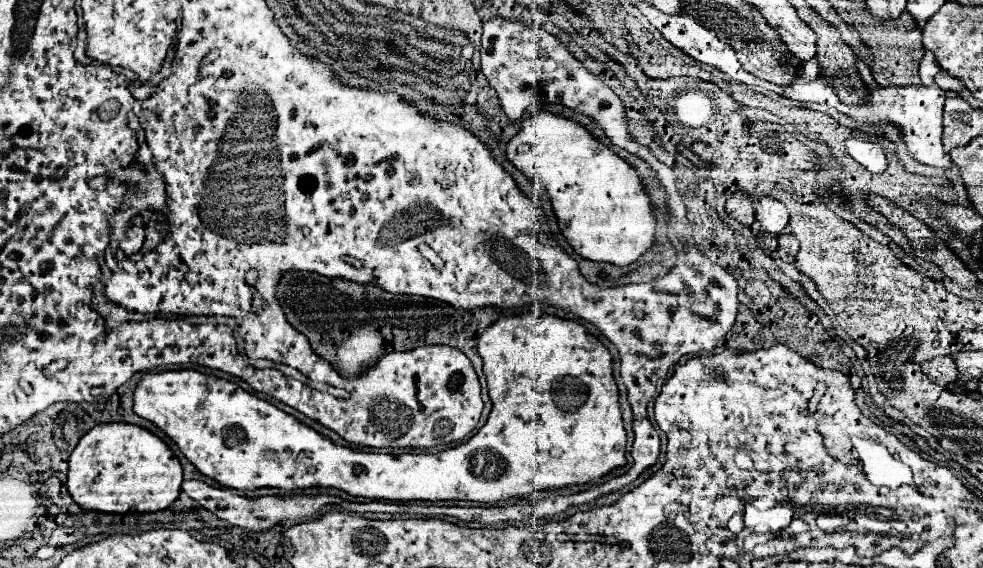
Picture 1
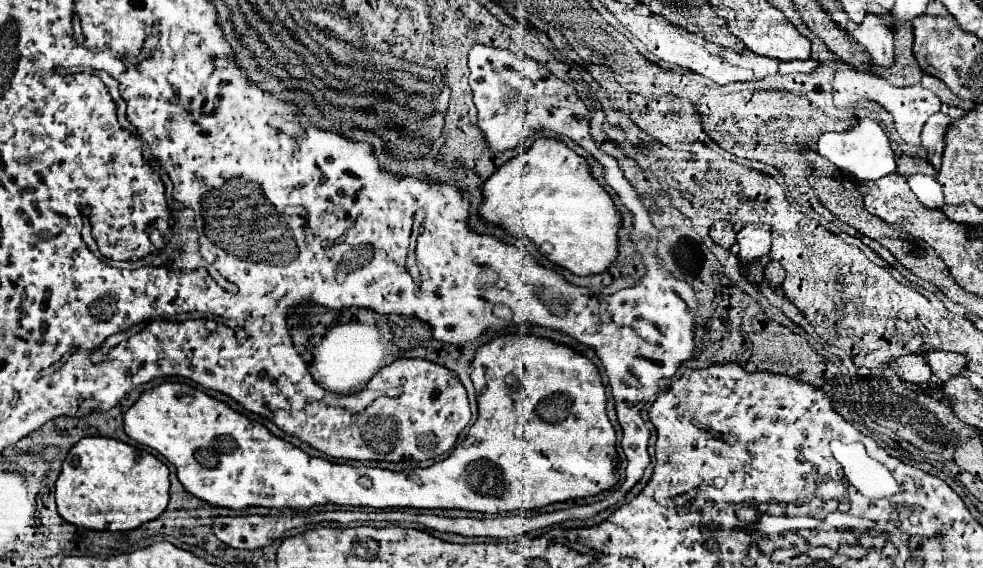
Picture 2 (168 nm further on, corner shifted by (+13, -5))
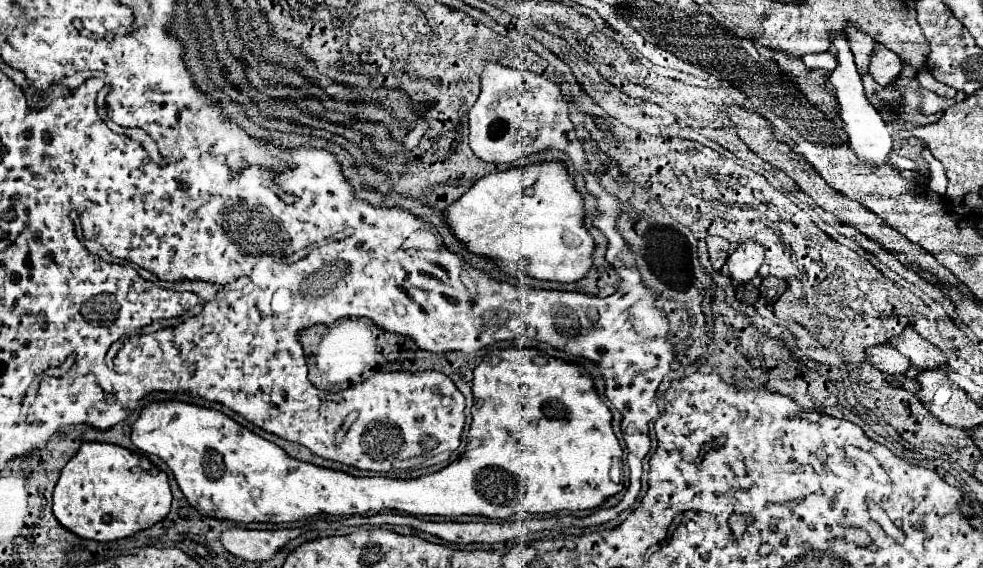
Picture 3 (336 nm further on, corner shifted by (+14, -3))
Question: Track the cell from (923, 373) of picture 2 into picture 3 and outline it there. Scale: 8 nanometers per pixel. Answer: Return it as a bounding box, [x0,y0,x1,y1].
[866,345,910,375]

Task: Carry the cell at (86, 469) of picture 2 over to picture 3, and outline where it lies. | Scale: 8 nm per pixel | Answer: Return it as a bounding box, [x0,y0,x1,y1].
[54,443,170,541]

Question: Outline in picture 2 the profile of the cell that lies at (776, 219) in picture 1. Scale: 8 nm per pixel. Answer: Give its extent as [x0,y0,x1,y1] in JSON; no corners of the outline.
[737,223,771,261]

